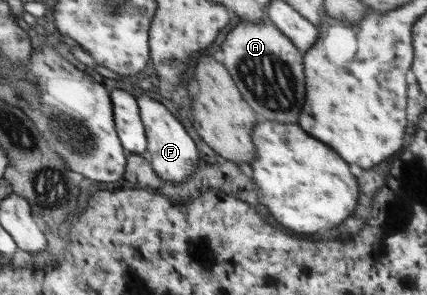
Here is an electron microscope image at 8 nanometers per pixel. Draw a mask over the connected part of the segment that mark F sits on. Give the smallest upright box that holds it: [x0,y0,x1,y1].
[136,95,198,181]

